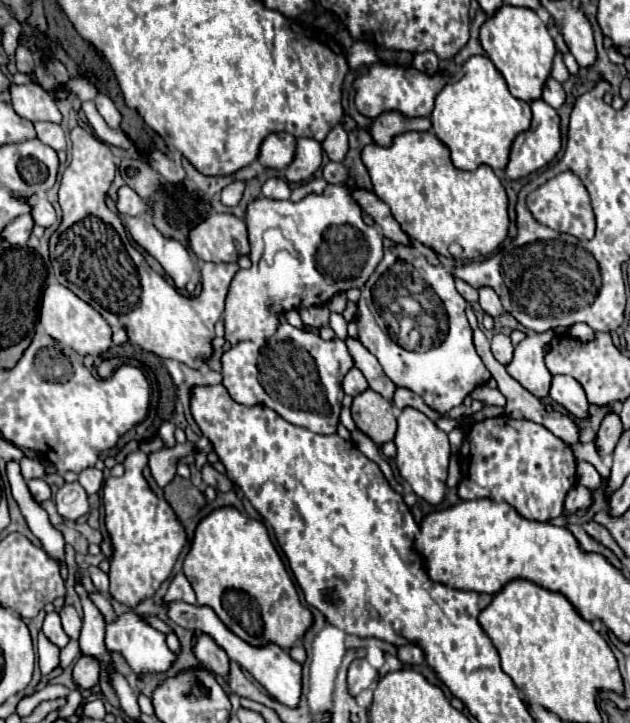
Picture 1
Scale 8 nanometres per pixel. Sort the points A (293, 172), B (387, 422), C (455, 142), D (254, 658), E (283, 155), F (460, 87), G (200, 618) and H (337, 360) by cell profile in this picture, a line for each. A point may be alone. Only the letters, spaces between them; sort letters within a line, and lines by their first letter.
A
B
C F
D G
E
H

